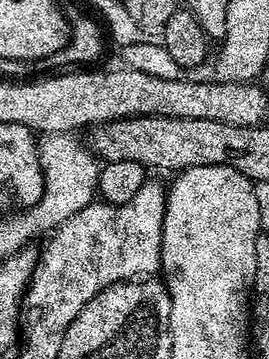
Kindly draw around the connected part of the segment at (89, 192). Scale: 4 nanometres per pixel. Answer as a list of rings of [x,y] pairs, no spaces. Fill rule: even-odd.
[[[69,132],[43,134],[37,140],[39,149],[39,165],[43,171],[44,195],[38,207],[40,216],[38,222],[42,232],[50,233],[62,223],[84,209],[95,200],[96,185],[100,175],[100,165],[96,157]]]

